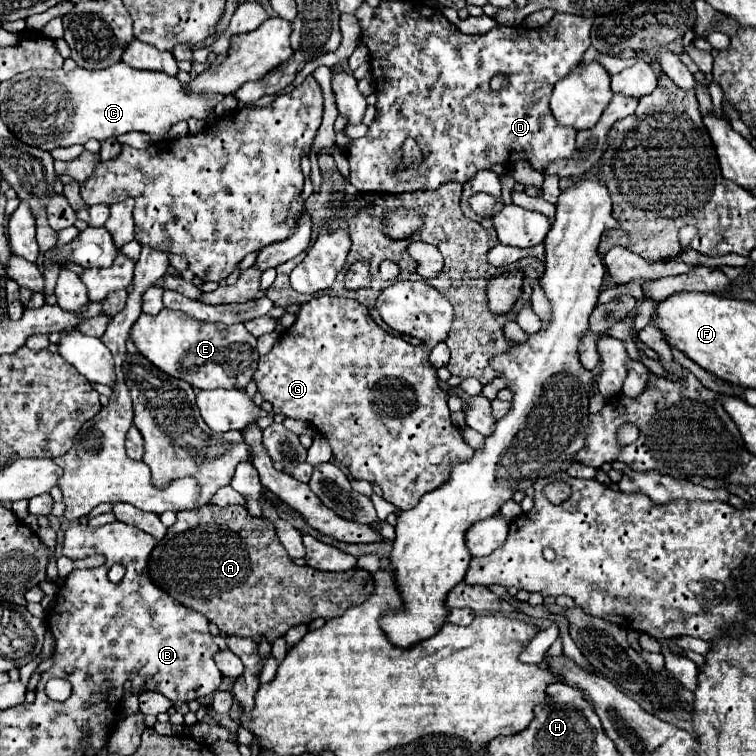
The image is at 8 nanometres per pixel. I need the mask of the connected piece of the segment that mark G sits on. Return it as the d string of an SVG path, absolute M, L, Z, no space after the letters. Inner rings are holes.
M427 285L427 299L423 299L419 305L433 307L439 313L435 317L437 327L433 339L413 347L401 337L389 337L389 333L381 331L381 327L371 319L369 309L359 301L331 295L313 297L311 301L301 303L299 311L295 313L295 323L285 329L285 335L281 335L273 349L259 359L259 367L253 375L259 393L273 405L275 413L315 427L329 439L335 459L349 469L351 477L379 483L385 501L405 511L413 509L427 491L441 487L449 479L455 463L469 461L475 453L463 441L461 429L451 423L451 411L447 407L449 395L439 389L437 373L429 363L431 349L445 341L451 331L453 307L431 285Z

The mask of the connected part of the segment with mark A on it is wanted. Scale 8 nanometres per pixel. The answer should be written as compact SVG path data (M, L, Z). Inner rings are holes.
M203 505L195 511L177 513L175 525L167 529L167 535L151 553L149 575L157 587L165 589L181 605L203 613L211 623L219 627L223 635L251 637L257 643L261 641L261 637L267 637L267 641L273 643L277 637L283 637L291 627L311 623L317 617L325 621L341 617L349 607L361 605L365 599L369 599L375 589L373 575L363 569L325 573L315 571L307 565L293 565L281 541L277 539L275 525L265 517L249 515L249 511L241 505Z

